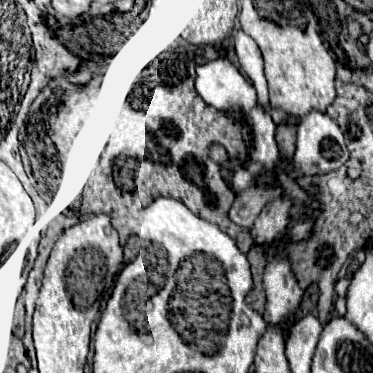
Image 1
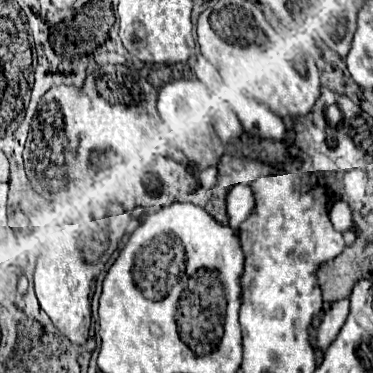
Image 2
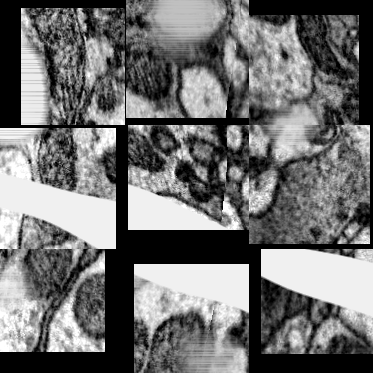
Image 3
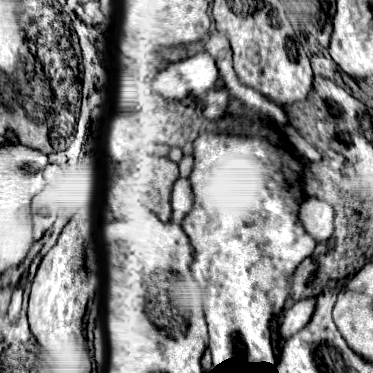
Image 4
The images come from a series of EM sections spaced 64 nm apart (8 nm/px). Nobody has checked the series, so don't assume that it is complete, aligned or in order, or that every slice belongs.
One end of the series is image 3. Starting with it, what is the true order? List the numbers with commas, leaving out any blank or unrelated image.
3, 1, 2, 4

